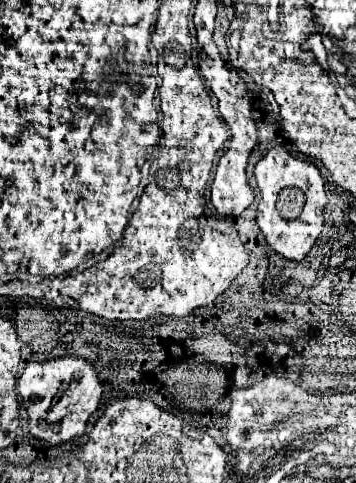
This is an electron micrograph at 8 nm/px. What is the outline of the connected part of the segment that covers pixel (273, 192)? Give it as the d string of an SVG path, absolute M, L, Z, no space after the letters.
M277 144L257 160L255 180L261 192L257 224L269 246L287 260L303 260L323 230L325 182L317 166L303 158L295 158L283 144Z

